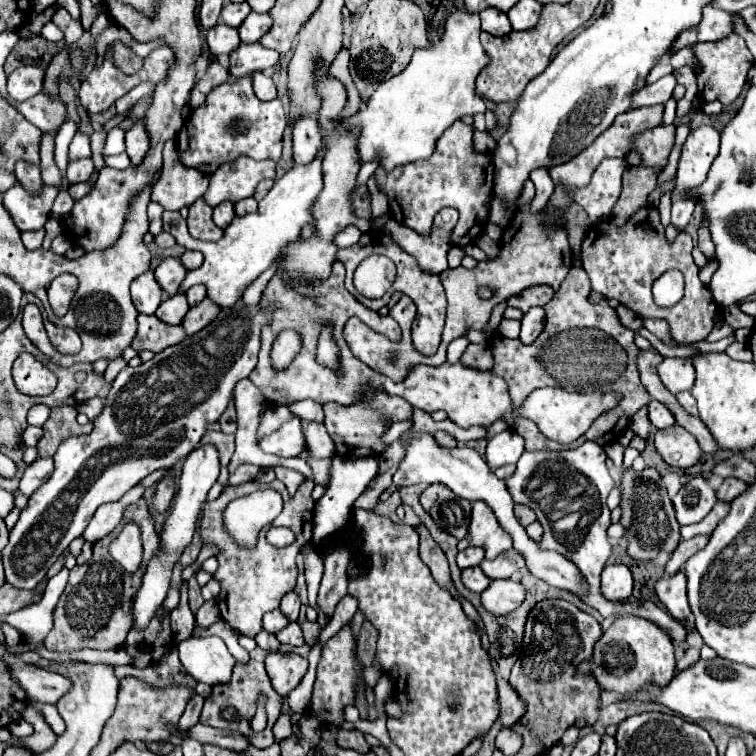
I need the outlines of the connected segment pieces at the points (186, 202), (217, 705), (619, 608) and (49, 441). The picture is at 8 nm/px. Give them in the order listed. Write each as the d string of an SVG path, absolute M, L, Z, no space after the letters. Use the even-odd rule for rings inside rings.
M174 140L164 144L164 166L158 182L152 188L152 200L160 202L164 210L180 210L192 206L208 188L208 178L202 172L184 168L176 160Z
M250 660L246 666L242 664L236 664L234 668L234 674L232 674L232 680L228 684L218 684L214 686L212 690L212 696L206 698L204 702L204 710L202 710L202 716L200 716L200 722L208 724L208 726L214 726L214 728L230 728L230 730L236 730L236 732L244 732L248 736L248 740L252 740L252 744L256 748L268 748L274 744L274 734L272 734L272 726L274 722L278 720L280 716L280 706L282 706L282 698L280 694L272 688L270 684L270 678L266 676L266 668L264 668L264 662L256 662L256 660ZM264 694L266 696L266 714L268 714L268 726L264 728L264 732L252 732L250 728L250 720L254 718L256 714L256 706L258 706L258 696ZM226 708L234 708L236 714L238 714L238 720L224 720L222 718L222 712Z
M586 440L576 450L562 450L562 452L524 452L516 464L516 472L504 480L508 492L512 494L514 502L532 508L538 516L538 522L544 528L544 536L540 540L542 550L554 550L576 564L582 578L588 584L588 594L582 598L584 604L596 608L604 618L614 614L624 616L642 616L656 622L660 628L676 640L682 650L688 650L686 642L686 626L684 622L672 618L666 610L658 608L652 600L642 599L640 608L621 602L610 602L600 594L600 572L606 566L612 544L608 542L608 526L610 526L610 510L606 506L606 496L614 488L614 482L606 468L606 452L602 446L592 444Z
M72 406L52 408L50 418L44 424L44 436L36 444L38 458L52 458L60 440L76 434L88 434L88 432L92 432L92 422L88 422L86 426L80 426L76 422L76 410Z

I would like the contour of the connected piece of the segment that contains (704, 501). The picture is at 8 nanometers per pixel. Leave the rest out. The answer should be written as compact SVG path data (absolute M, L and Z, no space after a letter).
M692 478L674 496L676 520L680 526L700 522L716 504L716 492L706 484L704 478Z

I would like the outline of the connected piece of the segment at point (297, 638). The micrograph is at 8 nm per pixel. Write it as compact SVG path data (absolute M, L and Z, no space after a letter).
M290 622L284 630L280 630L276 634L276 638L282 642L282 644L290 644L290 646L302 646L304 644L304 636L302 636L302 630L296 622Z

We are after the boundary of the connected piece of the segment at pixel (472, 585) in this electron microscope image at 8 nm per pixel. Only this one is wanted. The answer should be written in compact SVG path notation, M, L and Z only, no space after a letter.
M474 566L474 568L464 568L462 570L462 582L472 592L484 592L490 584L490 578L482 572L480 566Z

